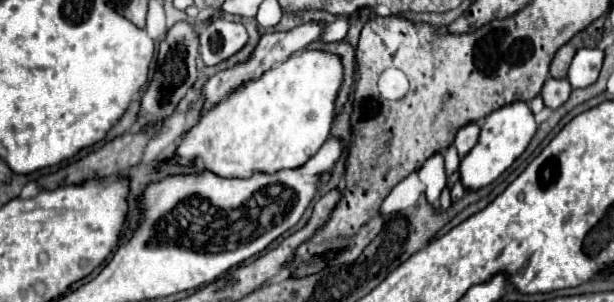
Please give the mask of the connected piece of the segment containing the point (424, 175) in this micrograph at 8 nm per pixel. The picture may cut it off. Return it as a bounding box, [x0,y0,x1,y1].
[419,154,445,204]

